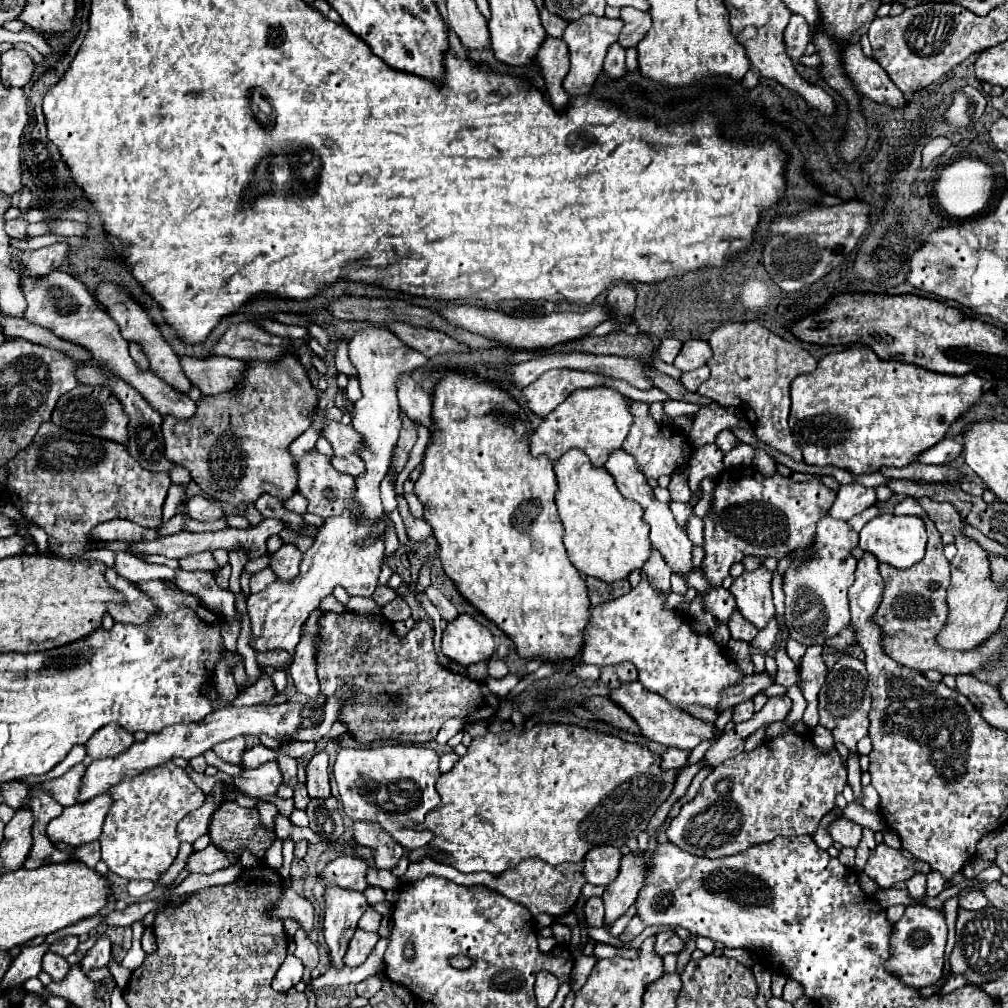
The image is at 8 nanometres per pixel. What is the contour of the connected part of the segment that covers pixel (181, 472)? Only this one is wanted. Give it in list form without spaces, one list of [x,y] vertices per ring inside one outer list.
[[[175,464],[175,466],[173,466],[173,470],[169,472],[169,476],[171,476],[171,480],[173,480],[173,482],[177,482],[177,484],[187,484],[187,482],[191,480],[189,470],[187,470],[187,468],[183,468],[181,464]]]

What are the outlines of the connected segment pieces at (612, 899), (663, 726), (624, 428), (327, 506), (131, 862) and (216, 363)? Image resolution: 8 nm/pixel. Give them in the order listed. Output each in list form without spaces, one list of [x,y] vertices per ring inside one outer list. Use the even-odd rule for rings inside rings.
[[[623,856],[619,876],[605,888],[605,920],[603,926],[609,928],[617,918],[621,918],[629,906],[633,906],[637,892],[643,884],[643,868],[633,856]]]
[[[639,680],[635,682],[627,682],[625,686],[617,686],[609,690],[609,700],[615,702],[621,710],[625,710],[639,726],[641,734],[653,742],[659,742],[663,746],[675,746],[675,748],[683,748],[683,750],[693,750],[701,740],[709,740],[713,738],[715,726],[709,722],[703,722],[687,712],[675,710],[669,702],[665,702],[665,698],[661,698],[659,694],[645,690],[641,686]]]
[[[597,386],[575,390],[565,402],[561,402],[561,406],[557,406],[549,416],[545,416],[541,426],[537,426],[535,434],[529,438],[531,454],[547,454],[551,460],[557,460],[569,448],[579,448],[591,458],[593,466],[603,466],[607,456],[617,450],[629,434],[629,428],[633,424],[633,414],[629,406],[631,398],[617,392],[615,388]]]
[[[311,452],[309,456],[305,456],[303,460],[297,462],[297,474],[299,474],[299,492],[309,500],[307,512],[317,514],[321,518],[329,518],[329,516],[337,516],[345,510],[345,506],[349,506],[349,502],[353,500],[353,486],[355,486],[355,478],[343,472],[337,472],[331,464],[329,458],[319,454],[319,452]]]
[[[167,762],[165,766],[157,766],[157,770],[149,770],[149,774],[123,778],[121,786],[109,790],[109,796],[113,804],[99,838],[103,862],[121,878],[157,882],[177,858],[181,844],[177,838],[177,824],[185,814],[203,804],[205,794],[193,784],[183,768]]]
[[[181,356],[181,368],[203,394],[219,394],[223,390],[231,390],[241,380],[245,366],[241,360],[225,356]]]

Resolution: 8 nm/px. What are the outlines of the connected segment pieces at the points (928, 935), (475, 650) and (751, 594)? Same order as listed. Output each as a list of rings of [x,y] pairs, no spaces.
[[[921,904],[907,906],[903,918],[895,922],[893,926],[891,944],[889,944],[889,960],[885,962],[885,966],[905,986],[911,986],[911,988],[933,986],[943,972],[945,942],[947,942],[947,926],[945,926],[945,918],[941,910],[927,908]]]
[[[459,614],[443,632],[443,654],[461,666],[491,658],[495,650],[493,634],[469,614]]]
[[[761,564],[753,572],[743,572],[739,578],[735,578],[735,582],[729,588],[729,592],[737,600],[739,612],[759,630],[775,614],[771,596],[771,576],[773,574]]]

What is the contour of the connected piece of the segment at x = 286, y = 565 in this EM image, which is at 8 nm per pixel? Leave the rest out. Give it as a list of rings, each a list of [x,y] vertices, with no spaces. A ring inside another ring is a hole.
[[[283,544],[271,558],[271,568],[279,576],[279,580],[291,580],[299,574],[303,552],[295,544]]]

